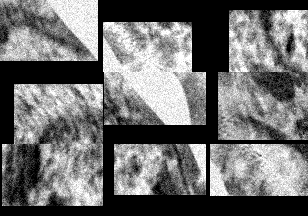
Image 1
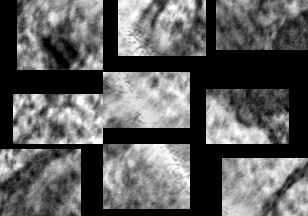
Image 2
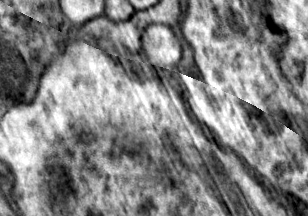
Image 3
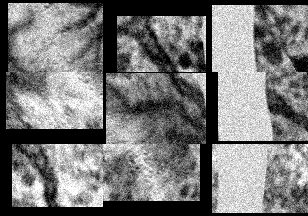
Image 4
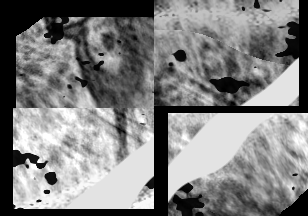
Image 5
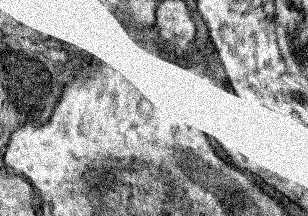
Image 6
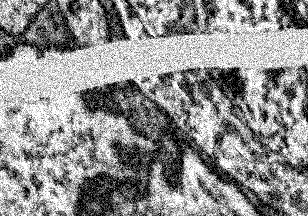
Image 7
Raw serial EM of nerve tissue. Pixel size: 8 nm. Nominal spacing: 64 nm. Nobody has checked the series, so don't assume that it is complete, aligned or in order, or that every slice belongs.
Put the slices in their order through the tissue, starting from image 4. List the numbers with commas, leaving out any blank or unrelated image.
4, 7, 5, 2, 6, 3, 1

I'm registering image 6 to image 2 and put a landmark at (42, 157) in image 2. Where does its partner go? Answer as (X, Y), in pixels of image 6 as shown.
(250, 172)

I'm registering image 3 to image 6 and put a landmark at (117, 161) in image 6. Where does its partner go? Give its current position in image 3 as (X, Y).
(98, 144)

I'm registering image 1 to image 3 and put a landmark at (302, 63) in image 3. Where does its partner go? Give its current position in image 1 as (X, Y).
(290, 27)

